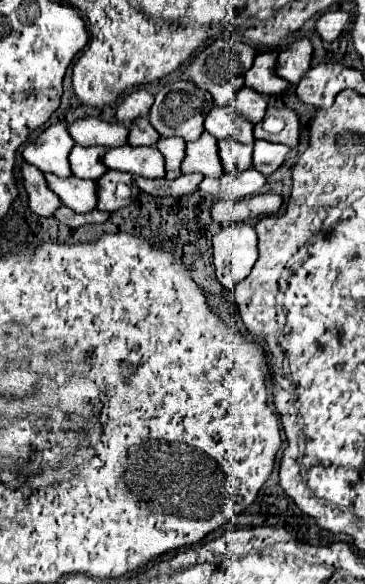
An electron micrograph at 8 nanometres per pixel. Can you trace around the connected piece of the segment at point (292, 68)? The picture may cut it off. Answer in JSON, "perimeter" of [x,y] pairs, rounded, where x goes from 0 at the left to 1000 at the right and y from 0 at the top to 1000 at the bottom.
{"perimeter":[[[844,65],[789,75],[762,92],[762,127],[773,134],[784,134],[795,144],[816,144],[849,120],[855,89],[860,89],[860,82]]]}

